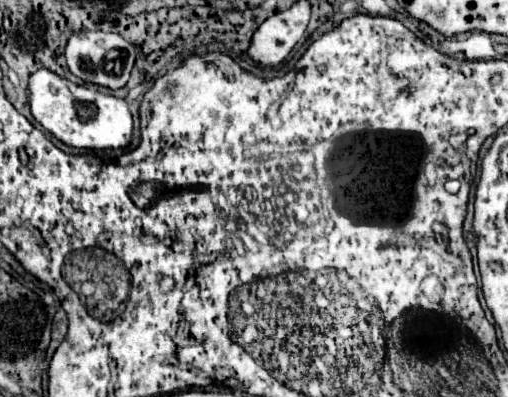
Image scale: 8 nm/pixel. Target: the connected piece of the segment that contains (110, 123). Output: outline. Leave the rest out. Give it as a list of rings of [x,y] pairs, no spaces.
[[[37,70],[29,78],[29,104],[33,118],[51,132],[57,140],[73,148],[105,150],[105,148],[127,148],[133,136],[133,118],[123,98],[77,86],[65,78],[59,78],[51,70]]]

